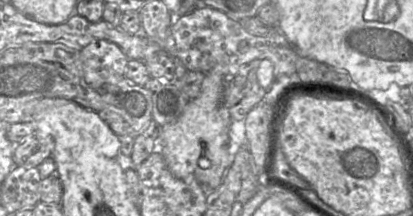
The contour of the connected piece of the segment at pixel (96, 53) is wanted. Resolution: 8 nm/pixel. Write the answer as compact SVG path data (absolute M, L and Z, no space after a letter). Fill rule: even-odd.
M95 40L81 50L85 78L94 85L118 82L125 77L128 58L118 45Z

